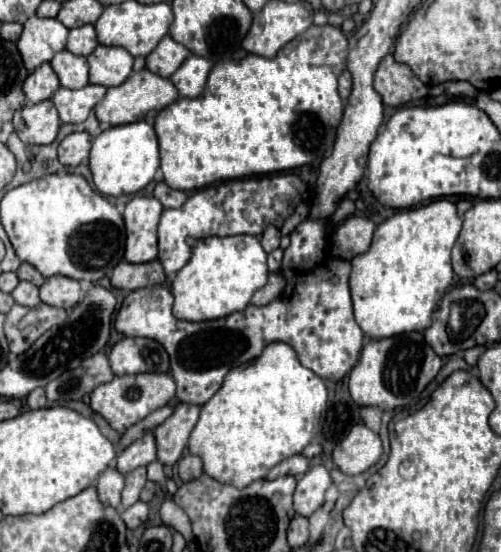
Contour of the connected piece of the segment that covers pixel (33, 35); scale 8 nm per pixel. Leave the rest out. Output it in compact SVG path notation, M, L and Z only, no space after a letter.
M31 16L23 24L23 34L17 42L23 64L33 72L43 62L51 62L53 54L65 50L69 30L57 18Z

